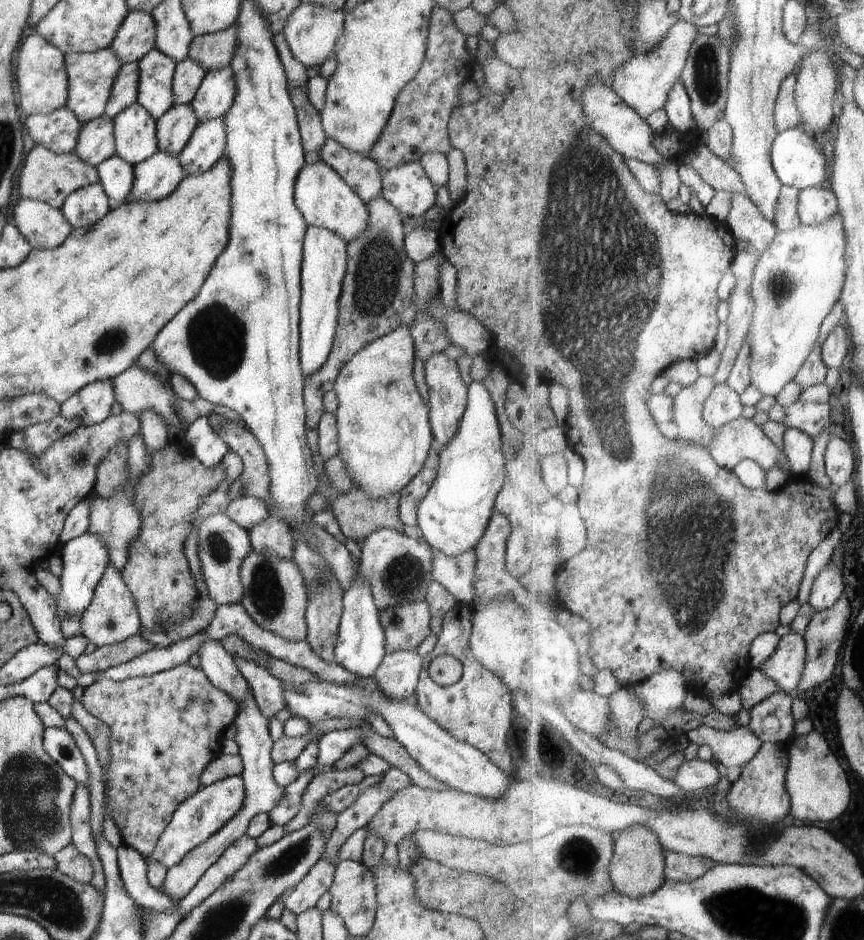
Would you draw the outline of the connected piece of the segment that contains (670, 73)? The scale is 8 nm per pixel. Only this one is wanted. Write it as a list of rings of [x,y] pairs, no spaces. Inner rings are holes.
[[[680,18],[668,37],[662,42],[657,53],[637,55],[614,75],[615,92],[644,119],[654,112],[663,110],[669,102],[669,93],[683,78],[694,42],[700,37],[698,26]]]

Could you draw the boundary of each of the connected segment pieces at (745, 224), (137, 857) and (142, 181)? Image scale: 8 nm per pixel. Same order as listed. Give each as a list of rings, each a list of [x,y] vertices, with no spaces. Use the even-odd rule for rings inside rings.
[[[736,193],[733,196],[733,210],[726,221],[738,240],[750,242],[760,254],[777,239],[779,229],[770,221],[748,195]]]
[[[121,845],[117,849],[119,878],[125,892],[140,906],[148,911],[172,916],[177,923],[184,921],[190,912],[178,914],[177,904],[154,889],[147,878],[147,860],[134,848]]]
[[[157,151],[149,160],[134,167],[134,187],[130,201],[157,200],[171,194],[185,178],[184,170],[178,155]]]

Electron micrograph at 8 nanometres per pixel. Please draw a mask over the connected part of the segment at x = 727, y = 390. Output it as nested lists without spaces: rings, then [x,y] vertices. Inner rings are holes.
[[[728,384],[717,386],[712,396],[705,405],[704,421],[711,428],[722,431],[729,425],[742,419],[741,396],[738,395]]]

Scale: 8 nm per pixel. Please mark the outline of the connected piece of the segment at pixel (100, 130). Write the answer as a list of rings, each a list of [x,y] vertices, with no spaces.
[[[103,115],[84,123],[74,153],[94,167],[114,157],[116,138],[113,119]]]

